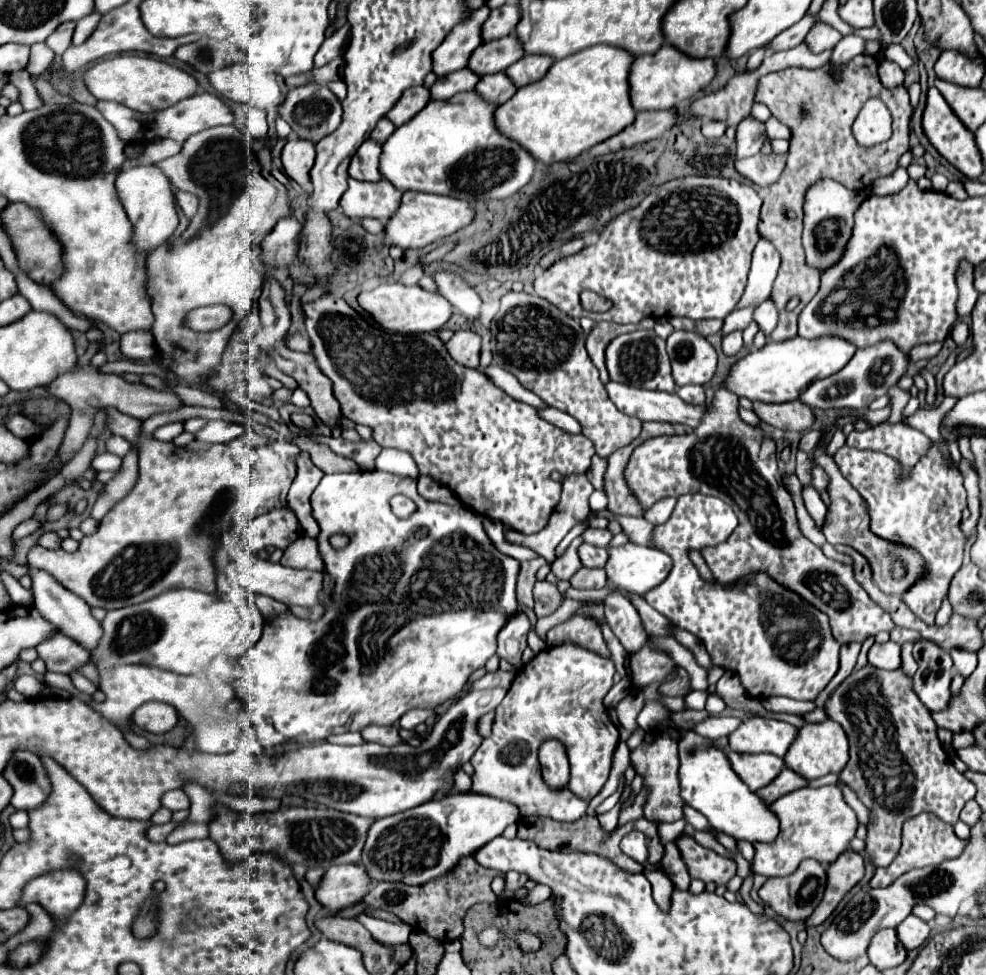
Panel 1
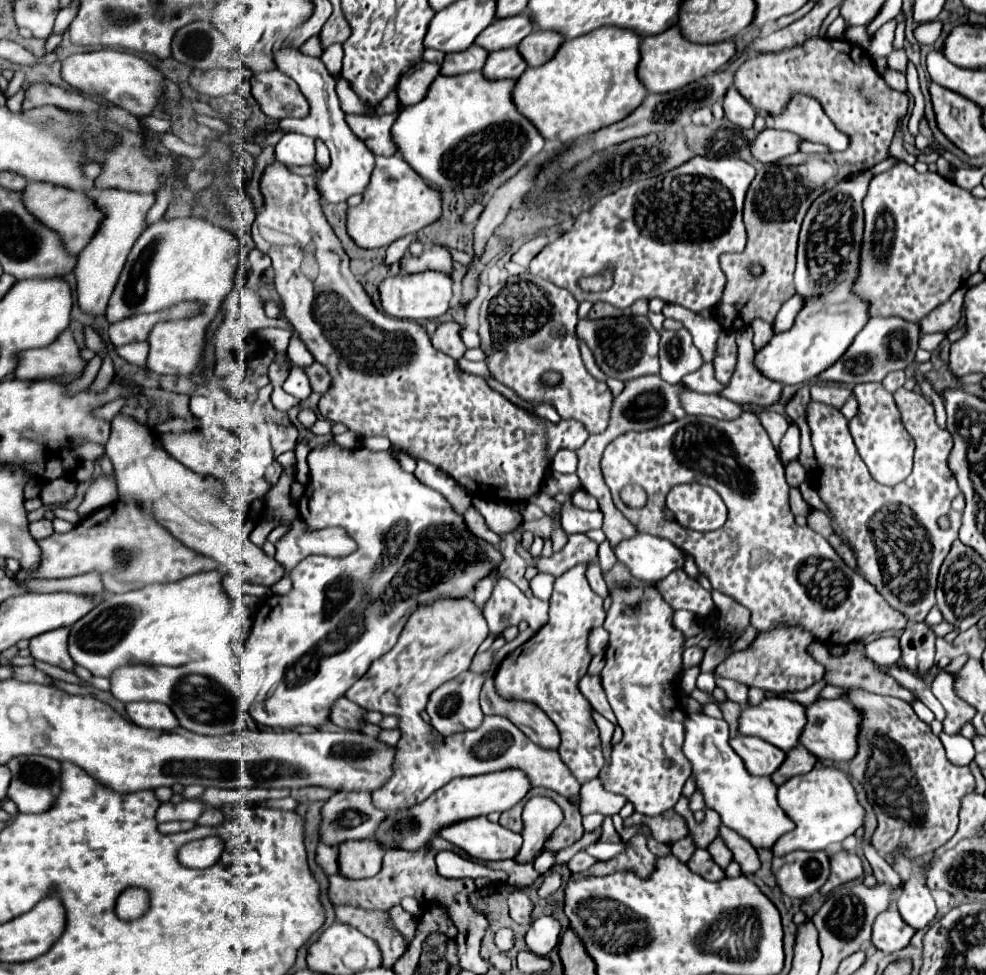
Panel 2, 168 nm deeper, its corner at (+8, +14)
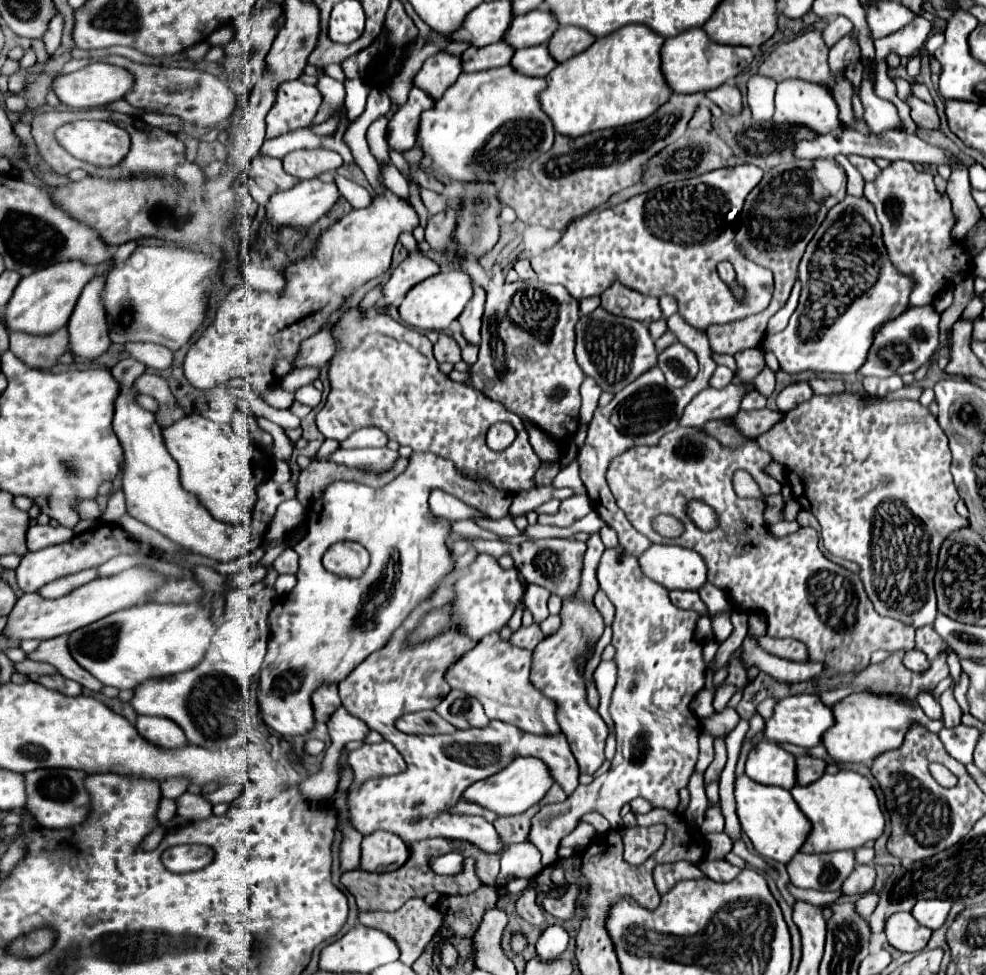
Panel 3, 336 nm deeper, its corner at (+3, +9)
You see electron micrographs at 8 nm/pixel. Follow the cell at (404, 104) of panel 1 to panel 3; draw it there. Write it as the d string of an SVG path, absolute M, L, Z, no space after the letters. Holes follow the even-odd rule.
M440 51L440 53L428 57L424 61L422 69L418 71L418 75L414 77L414 85L420 89L426 89L426 93L430 93L430 97L440 99L444 95L444 91L462 73L460 59L462 57L450 55L446 51Z

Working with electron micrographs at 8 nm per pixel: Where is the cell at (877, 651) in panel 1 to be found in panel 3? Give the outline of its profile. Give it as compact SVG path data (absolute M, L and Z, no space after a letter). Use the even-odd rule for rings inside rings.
M912 649L912 653L906 653L904 665L906 665L910 671L918 671L918 673L924 673L924 671L930 669L928 657L926 657L922 651L918 651L918 649Z

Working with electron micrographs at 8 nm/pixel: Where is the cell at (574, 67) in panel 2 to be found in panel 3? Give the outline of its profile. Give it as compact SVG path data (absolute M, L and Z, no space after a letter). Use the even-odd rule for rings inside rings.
M626 25L598 39L578 57L560 63L546 77L548 89L540 95L542 109L554 121L554 129L576 137L592 129L620 127L652 115L672 95L662 73L662 45L664 37L656 35L652 29L644 25Z

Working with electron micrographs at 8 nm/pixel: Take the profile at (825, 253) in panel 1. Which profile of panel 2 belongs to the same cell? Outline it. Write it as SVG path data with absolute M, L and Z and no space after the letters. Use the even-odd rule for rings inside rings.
M869 170L849 176L841 180L835 188L825 190L807 210L801 224L799 248L797 248L797 270L795 270L795 288L801 296L807 298L807 304L803 312L799 312L791 330L775 334L761 350L755 352L755 358L753 358L755 366L769 380L775 380L779 384L801 384L815 378L819 372L835 364L839 356L843 356L843 352L849 348L857 332L867 324L869 320L867 304L855 298L855 294L851 294L851 284L857 276L857 258L859 258L859 244L861 244L861 234L863 234L861 200L867 192L867 184L871 178L873 174Z

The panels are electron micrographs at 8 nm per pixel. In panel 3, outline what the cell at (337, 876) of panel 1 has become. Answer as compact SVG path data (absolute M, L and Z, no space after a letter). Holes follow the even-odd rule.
M376 831L362 839L360 869L392 871L402 867L410 857L410 847L394 833Z

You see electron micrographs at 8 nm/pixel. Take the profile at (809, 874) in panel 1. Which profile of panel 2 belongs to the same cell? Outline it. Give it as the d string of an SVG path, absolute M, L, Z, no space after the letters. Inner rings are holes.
M795 850L783 858L773 858L771 868L777 886L789 898L809 898L829 876L829 856L825 852Z

